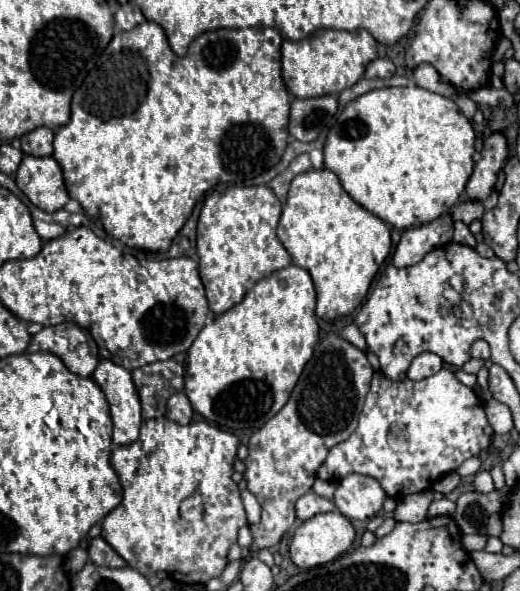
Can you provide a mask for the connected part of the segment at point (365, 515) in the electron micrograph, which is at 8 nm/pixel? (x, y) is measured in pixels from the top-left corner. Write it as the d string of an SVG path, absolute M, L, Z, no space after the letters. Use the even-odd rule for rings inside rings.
M351 474L337 484L333 502L349 520L369 520L381 512L385 492L375 478Z

